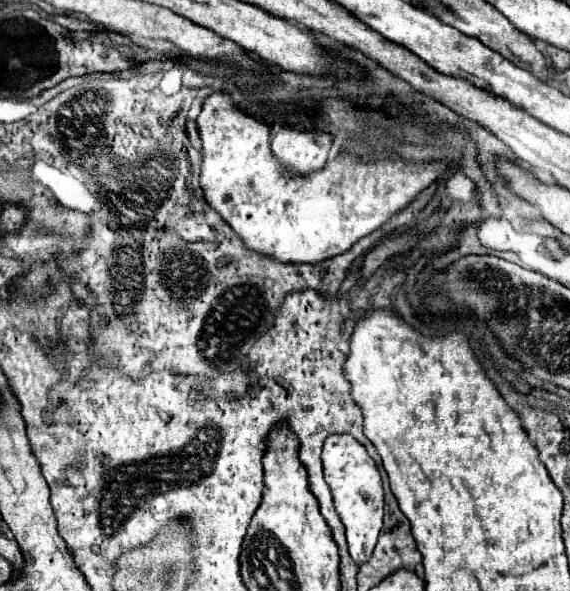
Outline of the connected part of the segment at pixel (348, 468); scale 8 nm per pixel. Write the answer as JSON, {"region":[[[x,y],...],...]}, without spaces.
{"region":[[[329,435],[323,443],[321,461],[335,509],[347,531],[349,553],[357,565],[363,565],[373,553],[383,523],[383,487],[377,465],[365,447],[351,435]]]}

